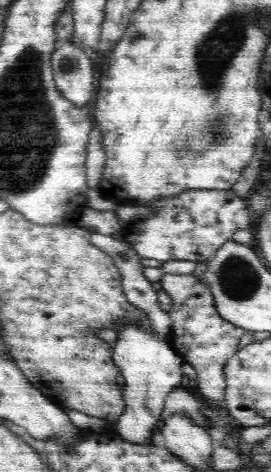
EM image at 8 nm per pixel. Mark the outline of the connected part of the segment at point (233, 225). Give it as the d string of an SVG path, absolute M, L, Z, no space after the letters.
M231 188L185 190L181 194L161 195L161 200L147 206L156 208L158 214L127 226L122 230L122 236L142 258L153 258L164 263L168 260L207 261L225 242L233 240L237 230L253 225L247 204Z

